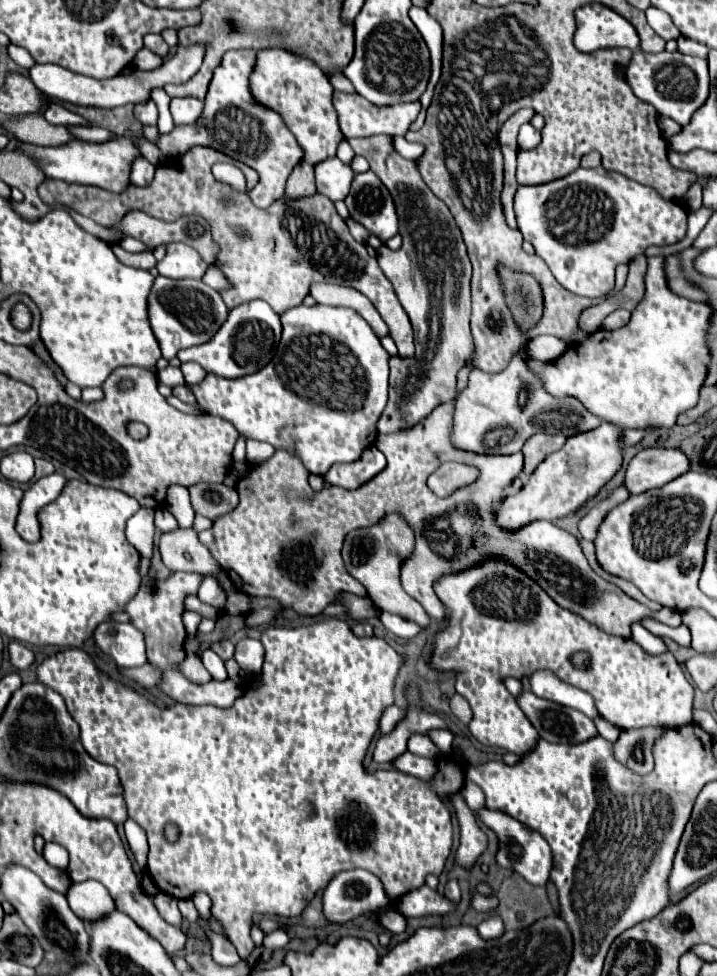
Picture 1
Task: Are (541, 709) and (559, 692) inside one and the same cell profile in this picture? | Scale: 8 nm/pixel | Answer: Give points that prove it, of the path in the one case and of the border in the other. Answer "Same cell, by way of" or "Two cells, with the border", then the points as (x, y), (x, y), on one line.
Two cells, with the border (532, 691), (538, 698), (578, 710), (578, 712), (582, 712), (582, 714), (585, 714), (594, 721)

